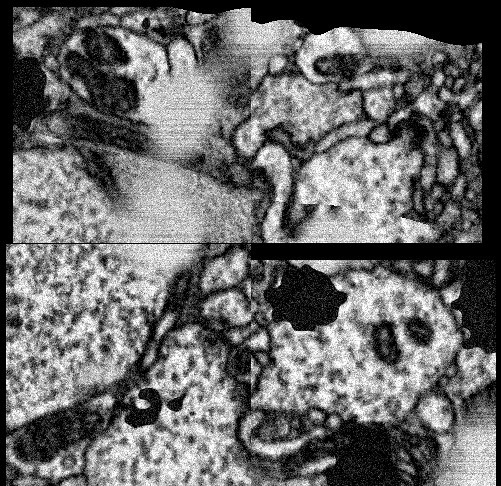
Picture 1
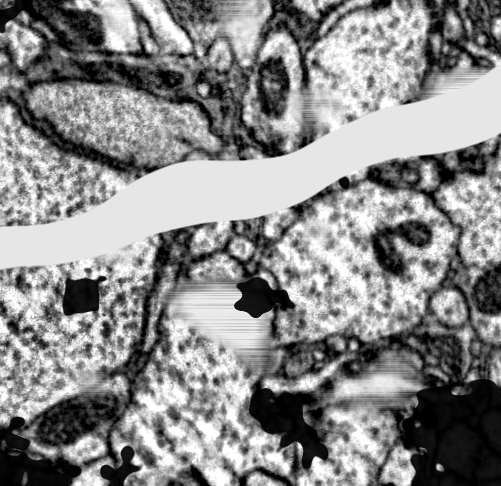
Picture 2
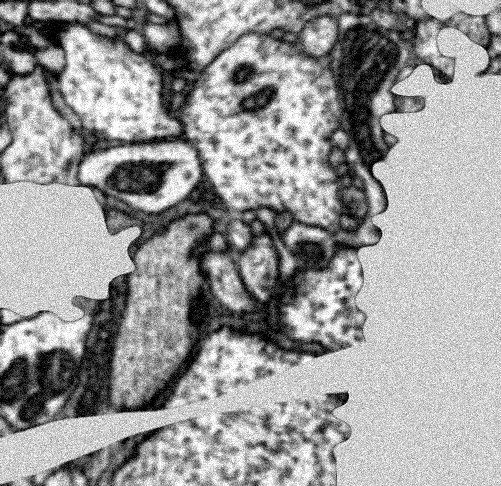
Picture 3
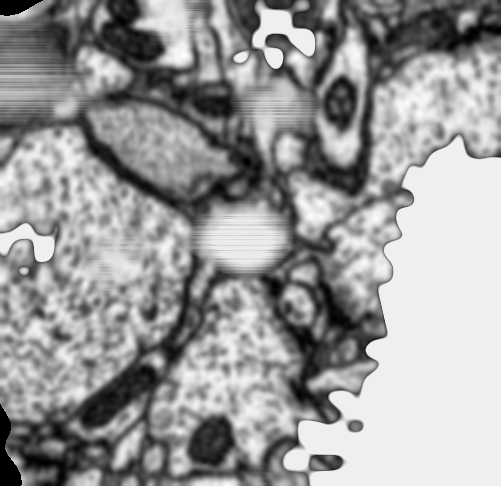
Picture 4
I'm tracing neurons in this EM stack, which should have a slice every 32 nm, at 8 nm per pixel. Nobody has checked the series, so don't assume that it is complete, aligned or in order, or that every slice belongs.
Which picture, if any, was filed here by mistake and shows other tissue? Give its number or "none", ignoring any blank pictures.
none

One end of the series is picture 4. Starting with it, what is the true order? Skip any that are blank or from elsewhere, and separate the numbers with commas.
4, 2, 1, 3

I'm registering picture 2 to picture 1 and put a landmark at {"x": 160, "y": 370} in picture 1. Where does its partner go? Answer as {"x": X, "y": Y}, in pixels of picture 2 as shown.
{"x": 165, "y": 345}

